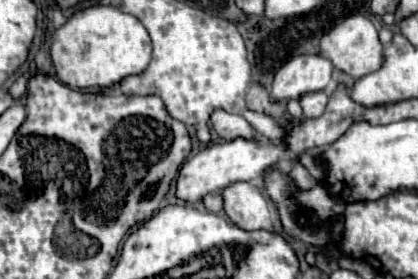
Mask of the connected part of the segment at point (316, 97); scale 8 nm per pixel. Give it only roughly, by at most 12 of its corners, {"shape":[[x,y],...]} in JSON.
{"shape":[[308,93],[300,105],[306,119],[326,111],[328,95]]}

